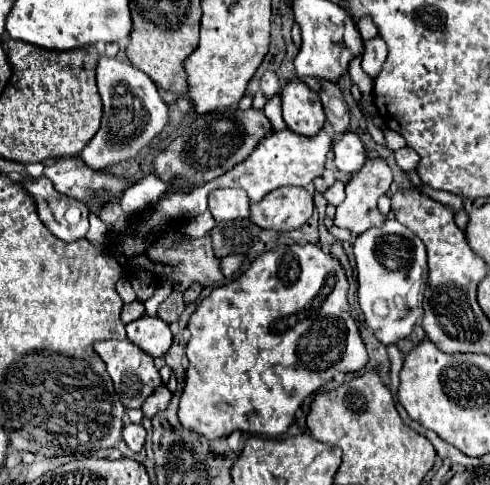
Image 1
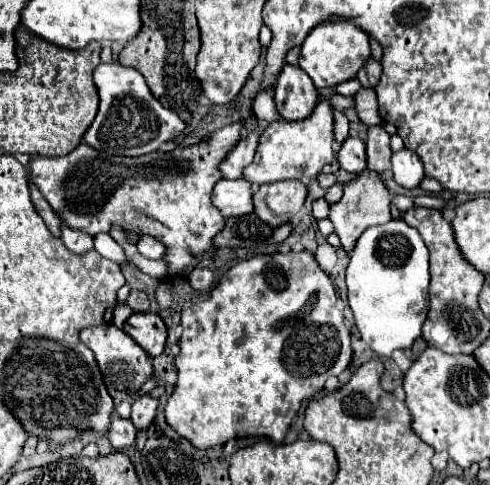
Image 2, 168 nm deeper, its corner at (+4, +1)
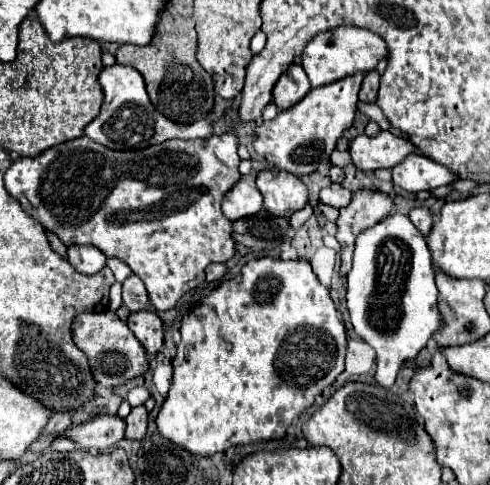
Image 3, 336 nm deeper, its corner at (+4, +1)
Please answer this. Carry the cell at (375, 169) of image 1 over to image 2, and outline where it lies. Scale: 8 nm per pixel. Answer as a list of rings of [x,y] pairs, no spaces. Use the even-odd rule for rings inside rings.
[[[361,171],[355,179],[351,179],[345,187],[343,187],[343,197],[333,203],[329,207],[329,221],[333,223],[335,227],[335,233],[339,235],[341,239],[341,245],[343,249],[349,253],[353,247],[355,247],[355,241],[359,239],[359,235],[371,227],[371,225],[381,225],[381,223],[387,223],[391,221],[391,211],[389,211],[389,201],[391,201],[391,193],[389,189],[385,187],[383,179],[379,173],[375,171]]]

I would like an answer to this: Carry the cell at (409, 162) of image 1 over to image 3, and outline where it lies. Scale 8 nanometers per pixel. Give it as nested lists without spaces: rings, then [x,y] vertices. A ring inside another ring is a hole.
[[[409,155],[403,163],[393,167],[393,183],[411,193],[431,191],[453,181],[459,181],[459,175],[423,155]]]

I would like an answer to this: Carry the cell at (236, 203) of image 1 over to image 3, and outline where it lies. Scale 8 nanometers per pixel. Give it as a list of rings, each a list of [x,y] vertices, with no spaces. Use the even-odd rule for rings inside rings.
[[[239,179],[239,183],[223,197],[223,213],[229,221],[237,221],[247,215],[255,215],[263,207],[261,191],[247,183],[245,179]]]

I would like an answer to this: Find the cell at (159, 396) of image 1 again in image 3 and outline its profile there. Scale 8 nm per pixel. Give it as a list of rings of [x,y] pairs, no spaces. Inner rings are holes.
[[[143,405],[133,407],[125,423],[125,439],[141,439],[147,431],[147,409]]]

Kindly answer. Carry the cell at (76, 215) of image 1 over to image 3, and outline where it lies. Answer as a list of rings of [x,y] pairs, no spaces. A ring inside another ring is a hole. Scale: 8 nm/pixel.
[[[91,245],[69,247],[67,259],[77,271],[81,271],[85,275],[95,275],[95,273],[99,273],[99,269],[103,269],[107,265],[107,257]]]

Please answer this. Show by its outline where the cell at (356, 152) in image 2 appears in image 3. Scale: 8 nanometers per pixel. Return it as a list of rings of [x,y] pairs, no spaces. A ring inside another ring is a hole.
[[[381,131],[375,137],[359,135],[351,141],[351,157],[357,169],[375,171],[375,169],[393,169],[407,155],[421,153],[413,143],[393,135],[391,131]]]

